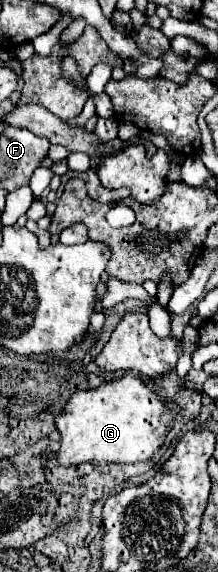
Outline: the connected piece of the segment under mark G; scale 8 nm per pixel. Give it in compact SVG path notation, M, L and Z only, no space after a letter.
M126 374L114 382L106 382L92 390L72 394L66 408L56 416L56 428L62 434L58 462L62 466L76 466L82 462L92 464L136 464L150 460L172 430L172 420L162 422L162 414L170 412L174 418L180 412L172 400L156 394L148 382L134 374Z

